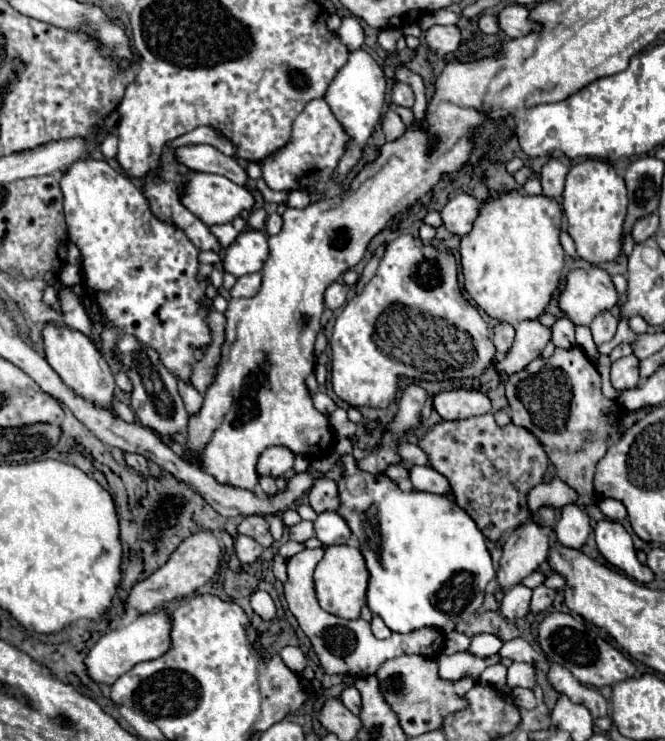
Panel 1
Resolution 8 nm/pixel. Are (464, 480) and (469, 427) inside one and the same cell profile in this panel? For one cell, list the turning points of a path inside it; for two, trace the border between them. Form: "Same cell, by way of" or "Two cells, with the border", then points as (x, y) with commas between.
Same cell, by way of (462, 477), (466, 452)

